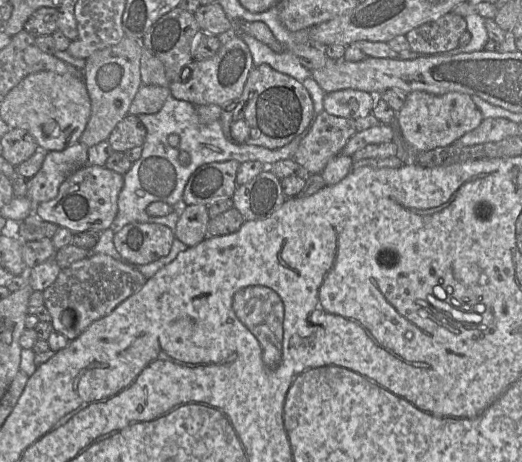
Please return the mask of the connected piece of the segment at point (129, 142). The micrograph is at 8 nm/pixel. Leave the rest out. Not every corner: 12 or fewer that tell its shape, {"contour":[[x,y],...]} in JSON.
{"contour":[[127,114],[114,127],[108,142],[116,152],[142,146],[146,128]]}

